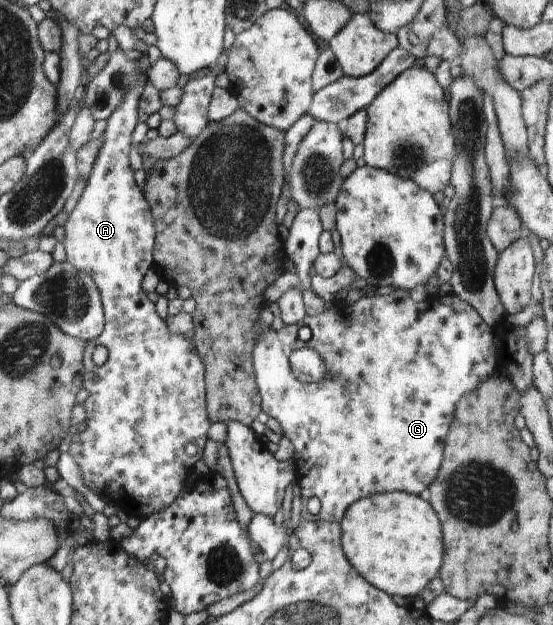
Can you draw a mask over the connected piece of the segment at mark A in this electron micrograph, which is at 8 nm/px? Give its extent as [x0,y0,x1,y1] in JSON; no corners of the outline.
[62,75,211,520]

